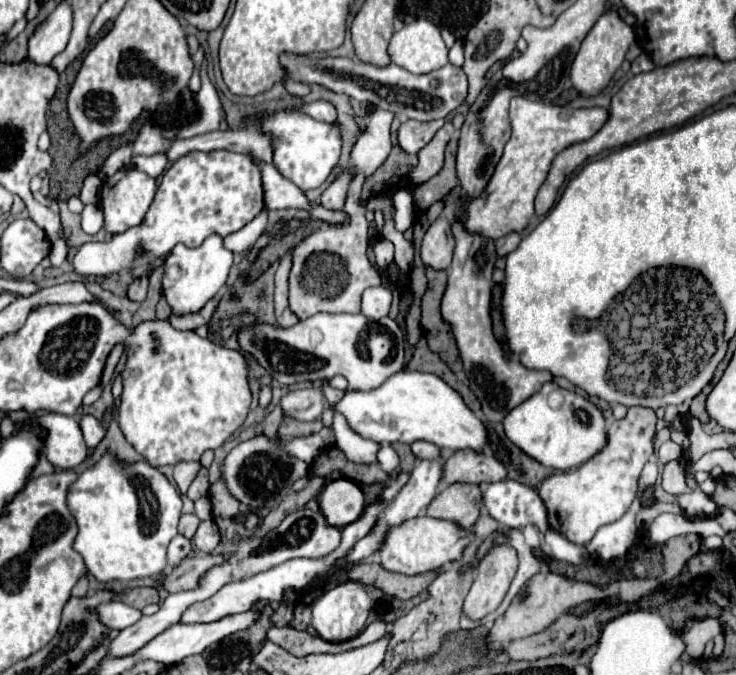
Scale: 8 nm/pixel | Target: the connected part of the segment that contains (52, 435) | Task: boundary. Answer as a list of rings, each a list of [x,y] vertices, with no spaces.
[[[31,416],[29,422],[37,422],[47,430],[45,454],[49,462],[59,470],[73,470],[87,458],[87,444],[83,444],[83,432],[79,432],[79,420],[75,416]]]

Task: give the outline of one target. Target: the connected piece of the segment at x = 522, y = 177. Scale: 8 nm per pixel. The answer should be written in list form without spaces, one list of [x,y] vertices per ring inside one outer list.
[[[517,96],[511,100],[511,138],[505,146],[505,152],[487,182],[487,192],[477,196],[475,200],[467,200],[467,216],[463,216],[463,228],[467,232],[479,232],[479,236],[487,236],[497,240],[509,232],[523,232],[529,224],[529,218],[535,214],[533,200],[543,184],[551,160],[563,148],[591,138],[607,120],[605,108],[579,108],[573,110],[569,105],[556,105],[551,102],[533,102],[529,98]]]

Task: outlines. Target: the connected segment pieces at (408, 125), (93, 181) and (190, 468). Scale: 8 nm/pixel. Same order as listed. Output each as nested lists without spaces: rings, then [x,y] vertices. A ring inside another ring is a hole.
[[[407,120],[399,126],[397,138],[399,146],[407,154],[417,154],[423,146],[429,144],[429,140],[435,136],[435,132],[445,124],[445,120],[431,120],[431,122],[419,122],[419,120]]]
[[[87,176],[83,182],[83,188],[81,188],[81,194],[79,194],[81,202],[83,204],[95,204],[97,194],[99,194],[99,186],[101,186],[99,176]]]
[[[179,462],[179,464],[175,464],[175,468],[173,468],[173,478],[175,478],[175,482],[177,482],[177,486],[179,486],[179,490],[181,490],[183,494],[187,492],[189,484],[191,484],[193,478],[197,476],[199,468],[201,468],[199,462]]]

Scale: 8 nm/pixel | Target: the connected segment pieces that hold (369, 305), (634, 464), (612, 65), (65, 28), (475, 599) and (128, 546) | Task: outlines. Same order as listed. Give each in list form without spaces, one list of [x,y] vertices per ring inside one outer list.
[[[375,286],[375,288],[367,288],[363,292],[363,300],[361,300],[361,312],[371,318],[371,320],[379,320],[383,316],[389,314],[389,306],[391,306],[391,290],[387,290],[385,286]]]
[[[629,408],[625,418],[611,422],[609,442],[595,460],[581,464],[571,472],[553,474],[541,484],[539,496],[547,506],[553,530],[561,532],[573,544],[585,546],[599,526],[619,520],[629,510],[637,496],[637,478],[653,454],[653,436],[657,432],[655,424],[657,416],[651,408]]]
[[[609,6],[603,12],[603,16],[595,22],[591,32],[585,36],[585,40],[583,40],[575,60],[573,60],[573,66],[571,66],[571,82],[573,82],[573,86],[583,96],[593,96],[599,90],[603,90],[609,84],[615,70],[623,64],[625,54],[627,54],[627,50],[629,50],[629,46],[633,42],[635,42],[633,26],[625,24],[625,20],[619,16],[619,12],[613,6]]]
[[[61,2],[29,38],[29,60],[33,64],[51,64],[51,60],[67,46],[71,24],[71,6],[67,2]]]
[[[495,546],[479,562],[473,586],[463,602],[463,614],[471,620],[481,620],[483,616],[497,610],[509,584],[517,572],[517,554],[511,546]]]
[[[105,454],[71,484],[67,506],[79,524],[73,548],[83,556],[87,570],[97,580],[127,582],[165,570],[167,546],[177,536],[181,496],[157,468],[147,462],[121,464]]]

